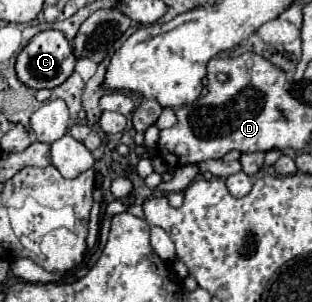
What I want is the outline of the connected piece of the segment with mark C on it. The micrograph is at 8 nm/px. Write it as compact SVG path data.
M50 29L50 31L40 31L38 35L34 35L32 41L22 49L16 61L16 73L18 73L18 79L32 89L44 89L44 87L54 89L62 85L66 77L70 77L70 73L74 71L74 63L76 63L76 57L72 53L70 41L60 31Z

